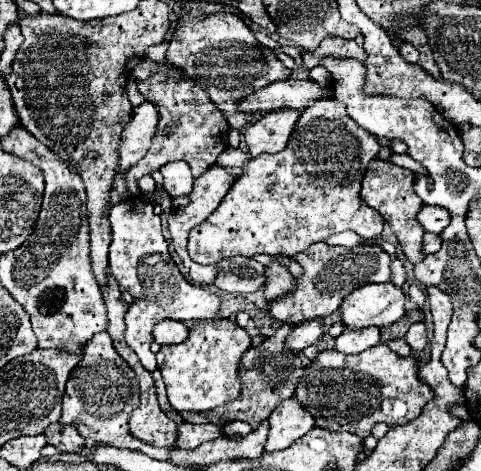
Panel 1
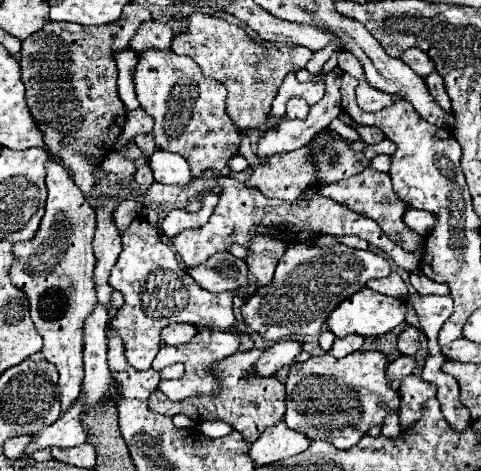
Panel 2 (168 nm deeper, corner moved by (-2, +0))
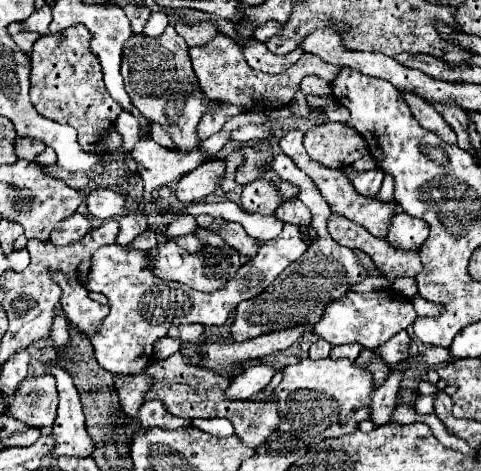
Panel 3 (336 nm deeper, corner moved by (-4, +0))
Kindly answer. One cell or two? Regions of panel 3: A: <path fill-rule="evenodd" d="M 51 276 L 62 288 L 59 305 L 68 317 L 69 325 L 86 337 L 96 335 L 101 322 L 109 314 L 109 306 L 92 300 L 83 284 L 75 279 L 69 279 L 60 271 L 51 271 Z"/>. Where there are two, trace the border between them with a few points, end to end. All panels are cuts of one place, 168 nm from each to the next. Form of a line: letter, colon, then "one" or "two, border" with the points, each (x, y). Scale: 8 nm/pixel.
A: one

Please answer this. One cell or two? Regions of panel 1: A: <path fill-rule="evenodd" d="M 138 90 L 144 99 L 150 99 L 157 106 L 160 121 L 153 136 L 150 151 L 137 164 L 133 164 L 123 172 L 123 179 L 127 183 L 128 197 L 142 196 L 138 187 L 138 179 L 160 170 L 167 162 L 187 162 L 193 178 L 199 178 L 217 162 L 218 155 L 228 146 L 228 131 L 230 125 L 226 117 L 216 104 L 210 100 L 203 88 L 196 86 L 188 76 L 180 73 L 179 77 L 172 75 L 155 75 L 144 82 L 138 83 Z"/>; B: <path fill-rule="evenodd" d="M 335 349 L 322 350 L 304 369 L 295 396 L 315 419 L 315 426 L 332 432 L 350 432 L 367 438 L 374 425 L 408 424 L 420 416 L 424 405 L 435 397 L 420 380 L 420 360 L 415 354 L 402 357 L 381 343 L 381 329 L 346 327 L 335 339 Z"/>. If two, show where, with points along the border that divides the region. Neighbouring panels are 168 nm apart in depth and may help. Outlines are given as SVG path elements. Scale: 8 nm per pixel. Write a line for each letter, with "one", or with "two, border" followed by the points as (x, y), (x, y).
A: one
B: two, border (380, 343), (367, 347), (358, 353), (343, 353), (334, 349)

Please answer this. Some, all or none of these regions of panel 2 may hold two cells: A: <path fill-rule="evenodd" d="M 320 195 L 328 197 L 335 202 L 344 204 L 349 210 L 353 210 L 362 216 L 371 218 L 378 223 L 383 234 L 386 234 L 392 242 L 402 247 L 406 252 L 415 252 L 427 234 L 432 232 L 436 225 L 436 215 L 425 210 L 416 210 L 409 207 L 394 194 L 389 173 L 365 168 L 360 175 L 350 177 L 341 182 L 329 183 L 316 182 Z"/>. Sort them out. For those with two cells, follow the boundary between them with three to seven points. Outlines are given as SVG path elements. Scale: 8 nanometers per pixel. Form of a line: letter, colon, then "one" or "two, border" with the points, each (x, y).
A: two, border (409, 207), (404, 212), (403, 221), (423, 238)

